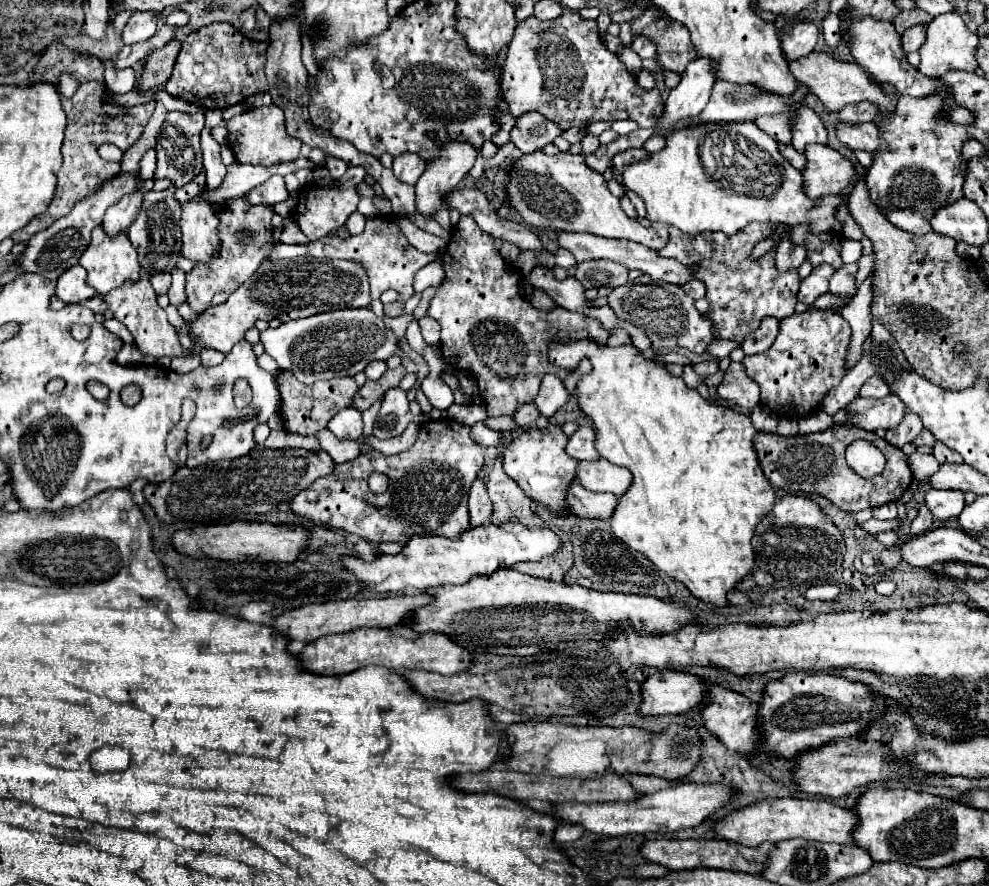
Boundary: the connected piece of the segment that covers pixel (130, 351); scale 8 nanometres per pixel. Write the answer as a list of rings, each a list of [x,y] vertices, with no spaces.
[[[124,344],[116,356],[116,361],[122,365],[140,364],[141,360],[142,354],[137,348],[129,344]]]

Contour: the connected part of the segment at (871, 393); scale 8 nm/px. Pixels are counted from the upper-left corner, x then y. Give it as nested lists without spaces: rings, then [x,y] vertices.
[[[871,376],[861,388],[861,396],[865,398],[885,398],[887,394],[891,394],[891,390],[879,376]]]

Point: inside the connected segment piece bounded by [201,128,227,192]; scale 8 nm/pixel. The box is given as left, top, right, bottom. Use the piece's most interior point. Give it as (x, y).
(214, 167)

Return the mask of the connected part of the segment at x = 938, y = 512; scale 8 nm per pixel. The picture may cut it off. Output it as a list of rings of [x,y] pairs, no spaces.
[[[929,490],[925,494],[925,504],[935,520],[957,518],[965,508],[965,494],[959,490]]]

